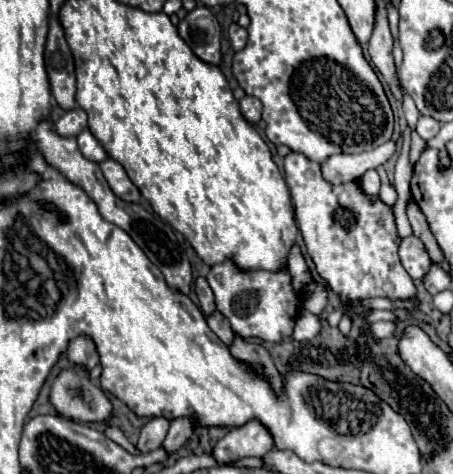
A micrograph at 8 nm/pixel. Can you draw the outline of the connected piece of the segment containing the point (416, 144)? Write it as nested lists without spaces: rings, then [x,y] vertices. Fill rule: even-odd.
[[[412,132],[411,138],[411,147],[409,153],[409,161],[412,165],[414,165],[419,159],[421,153],[426,148],[426,142],[422,138],[420,138],[417,132]]]

